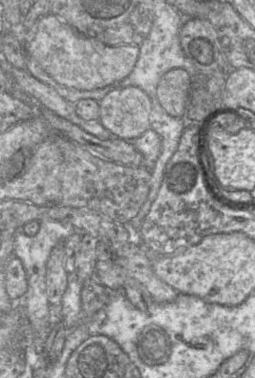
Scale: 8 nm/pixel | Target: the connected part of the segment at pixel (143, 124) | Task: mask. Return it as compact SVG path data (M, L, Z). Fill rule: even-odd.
M138 87L109 91L100 101L98 121L114 136L131 140L150 128L151 100Z

